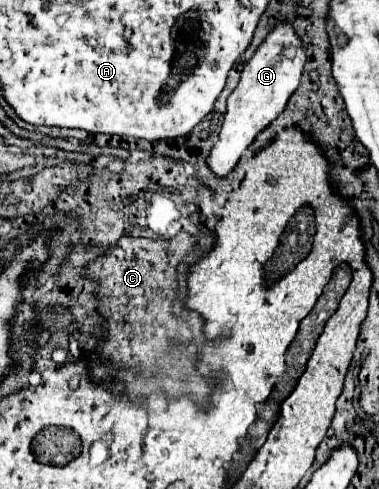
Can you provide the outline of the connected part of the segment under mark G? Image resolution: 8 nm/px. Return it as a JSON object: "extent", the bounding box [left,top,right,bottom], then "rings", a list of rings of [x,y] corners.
{"extent":[207,20,307,176],"rings":[[[289,20],[279,22],[267,38],[261,42],[249,64],[241,72],[237,88],[227,98],[227,112],[207,164],[217,176],[227,176],[239,162],[245,148],[255,140],[255,136],[269,126],[285,108],[289,96],[297,90],[303,66],[307,62],[307,48]]]}

